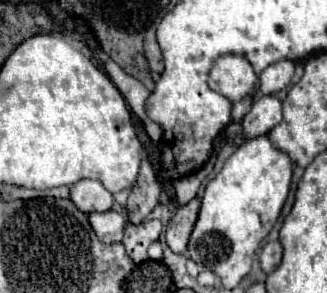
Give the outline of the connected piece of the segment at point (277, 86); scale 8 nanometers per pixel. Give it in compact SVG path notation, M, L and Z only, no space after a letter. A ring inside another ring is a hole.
M278 60L270 64L262 74L260 74L260 92L262 94L272 94L290 84L294 76L294 62L292 60Z

